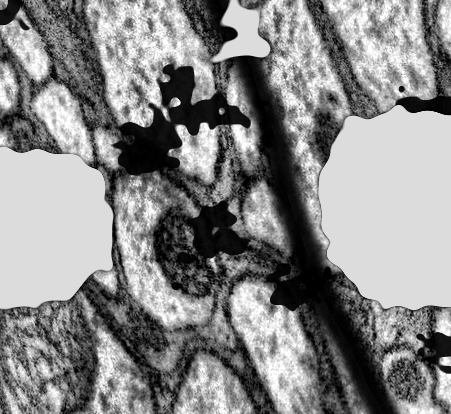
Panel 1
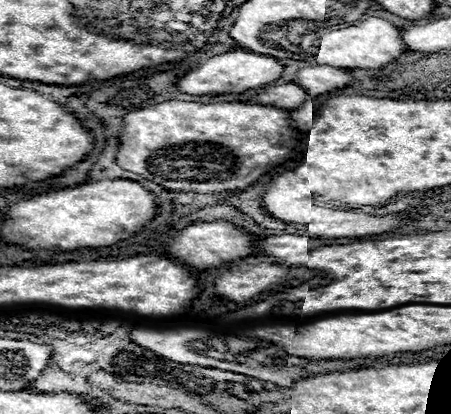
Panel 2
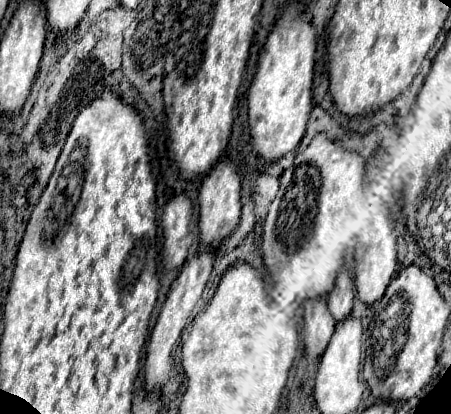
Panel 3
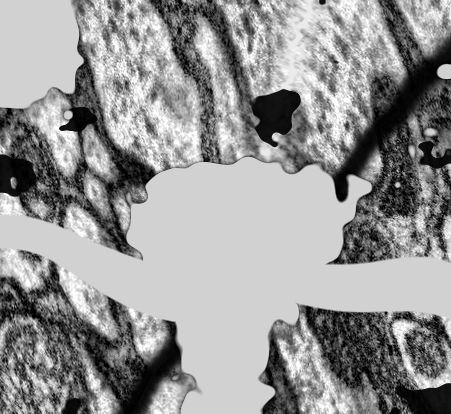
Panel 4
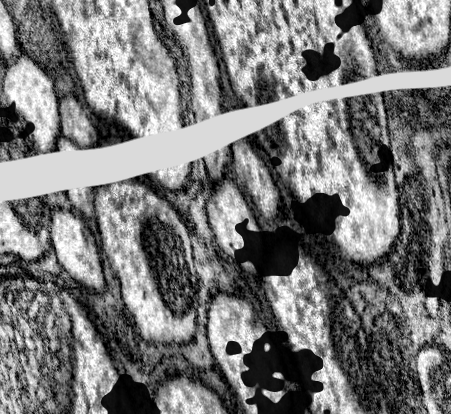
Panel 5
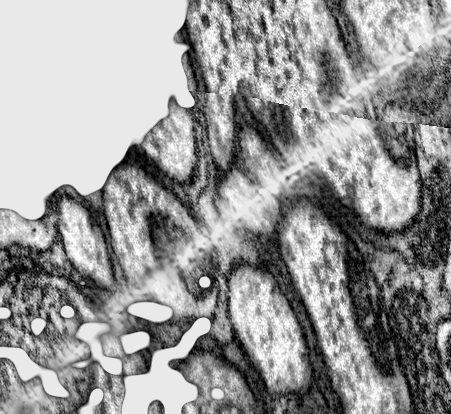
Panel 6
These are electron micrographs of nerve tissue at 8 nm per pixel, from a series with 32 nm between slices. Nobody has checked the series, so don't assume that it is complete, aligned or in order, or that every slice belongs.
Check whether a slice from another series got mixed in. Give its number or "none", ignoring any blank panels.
none

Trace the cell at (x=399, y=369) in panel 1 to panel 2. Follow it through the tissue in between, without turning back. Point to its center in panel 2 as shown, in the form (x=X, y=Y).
(x=7, y=364)

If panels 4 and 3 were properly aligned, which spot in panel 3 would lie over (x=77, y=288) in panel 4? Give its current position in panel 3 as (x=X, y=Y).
(x=381, y=257)

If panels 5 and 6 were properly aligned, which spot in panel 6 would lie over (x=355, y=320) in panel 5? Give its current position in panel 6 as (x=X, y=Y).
(x=374, y=290)

